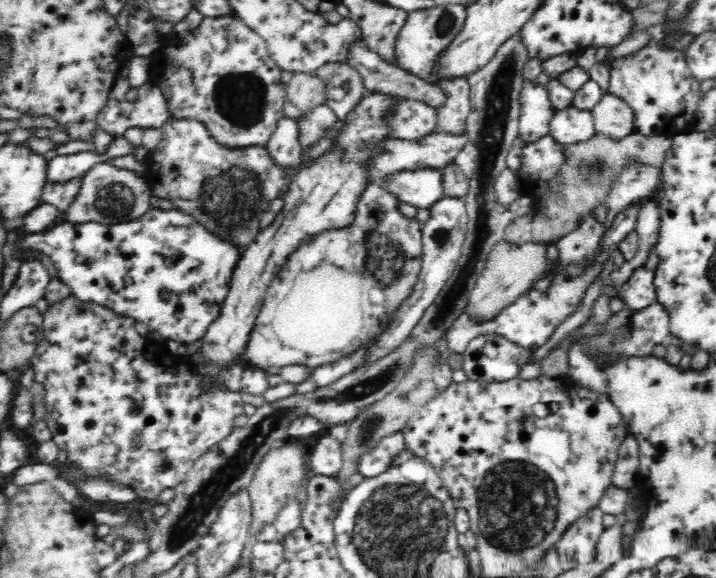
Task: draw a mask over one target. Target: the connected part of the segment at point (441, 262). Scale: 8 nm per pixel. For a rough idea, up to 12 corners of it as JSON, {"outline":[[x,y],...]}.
{"outline":[[444,196],[424,214],[421,269],[410,296],[369,348],[402,344],[449,282],[469,216]]}

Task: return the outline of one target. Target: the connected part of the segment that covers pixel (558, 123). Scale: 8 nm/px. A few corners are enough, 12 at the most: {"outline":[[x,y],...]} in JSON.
{"outline":[[555,109],[548,136],[562,144],[596,134],[591,111]]}

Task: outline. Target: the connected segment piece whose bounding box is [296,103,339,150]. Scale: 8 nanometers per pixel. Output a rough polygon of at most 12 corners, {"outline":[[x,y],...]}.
{"outline":[[324,103],[298,114],[304,150],[339,118]]}

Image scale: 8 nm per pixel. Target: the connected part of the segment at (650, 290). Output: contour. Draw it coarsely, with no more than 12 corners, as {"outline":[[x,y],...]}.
{"outline":[[634,270],[618,291],[623,306],[642,310],[658,303],[655,271]]}

